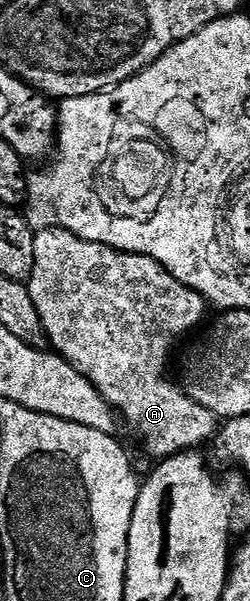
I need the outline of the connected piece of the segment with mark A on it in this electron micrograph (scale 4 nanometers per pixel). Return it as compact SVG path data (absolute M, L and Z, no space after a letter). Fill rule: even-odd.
M47 227L38 230L34 234L35 241L35 265L31 269L27 280L27 286L31 293L31 301L35 301L35 310L39 313L39 321L43 323L45 336L49 338L49 346L56 354L65 359L73 368L81 373L95 387L114 412L141 438L141 443L154 455L154 460L160 461L169 458L183 451L191 451L200 448L200 443L208 444L216 436L219 430L219 420L217 416L212 415L203 405L199 405L191 398L188 393L180 386L177 387L169 380L169 354L177 347L177 342L188 333L192 327L197 327L205 319L205 310L207 304L205 299L195 293L195 289L185 287L176 277L165 267L160 267L151 257L146 255L136 255L130 251L116 251L113 247L99 245L91 241L83 241L75 237L75 233L65 231L62 227Z

